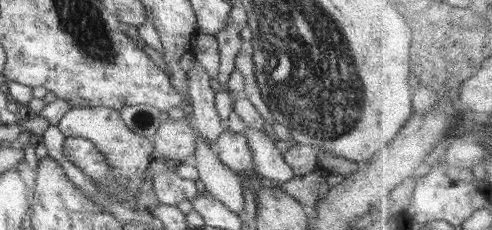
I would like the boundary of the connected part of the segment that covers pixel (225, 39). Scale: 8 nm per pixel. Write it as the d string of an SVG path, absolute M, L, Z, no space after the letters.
M232 22L216 34L216 39L220 49L218 84L225 85L230 79L230 74L235 70L235 57L241 53L243 42L241 41L239 29Z

